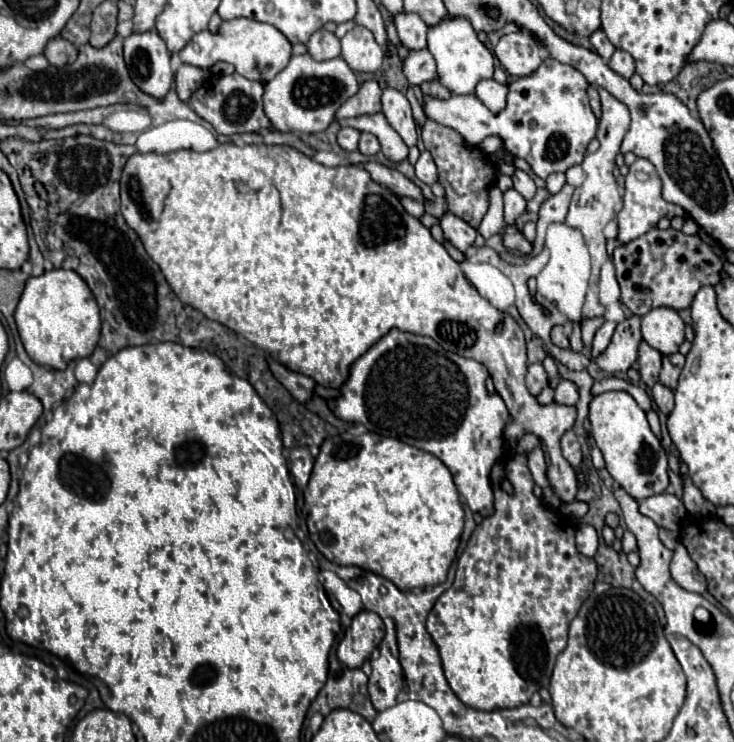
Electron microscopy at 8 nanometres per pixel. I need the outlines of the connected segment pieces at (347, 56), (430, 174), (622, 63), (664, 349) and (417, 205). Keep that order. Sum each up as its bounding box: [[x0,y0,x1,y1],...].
[[342,25,384,73],[414,151,438,185],[608,49,634,79],[642,309,684,355],[400,197,426,219]]

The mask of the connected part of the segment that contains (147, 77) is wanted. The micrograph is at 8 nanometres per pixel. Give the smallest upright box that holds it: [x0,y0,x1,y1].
[124,31,172,99]

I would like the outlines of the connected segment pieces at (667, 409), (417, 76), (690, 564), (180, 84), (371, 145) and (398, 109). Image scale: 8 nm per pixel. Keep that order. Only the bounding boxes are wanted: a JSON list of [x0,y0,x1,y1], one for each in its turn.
[[652,383,674,415],[404,49,438,85],[670,543,706,595],[176,63,208,101],[358,133,380,157],[382,89,418,147]]

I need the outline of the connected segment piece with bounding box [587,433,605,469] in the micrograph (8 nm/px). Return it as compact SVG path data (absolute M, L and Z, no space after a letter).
M588 433L587 441L590 445L590 453L592 464L596 469L601 469L605 467L605 461L601 451L596 446L596 442L591 433Z

